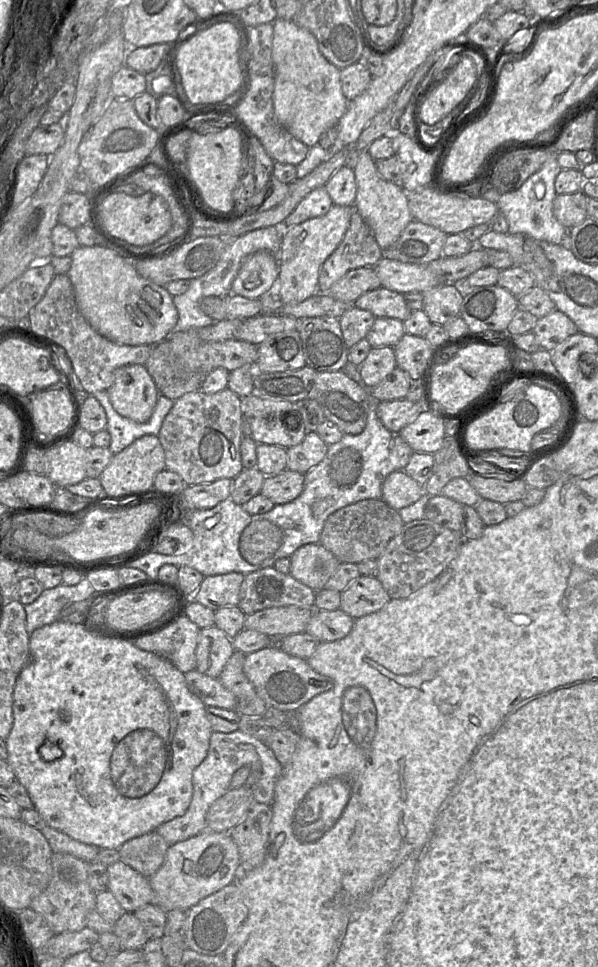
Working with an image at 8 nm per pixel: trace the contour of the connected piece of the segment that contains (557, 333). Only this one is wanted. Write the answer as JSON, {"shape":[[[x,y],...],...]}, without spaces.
{"shape":[[[556,309],[539,318],[532,331],[541,349],[551,352],[568,337],[579,332],[579,329],[566,314]]]}

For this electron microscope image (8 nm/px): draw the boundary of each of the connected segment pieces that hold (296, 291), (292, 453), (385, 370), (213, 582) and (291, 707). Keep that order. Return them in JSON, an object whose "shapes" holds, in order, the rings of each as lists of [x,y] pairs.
{"shapes":[[[[333,204],[323,216],[284,228],[282,244],[278,254],[279,275],[277,284],[277,291],[283,304],[297,304],[319,292],[320,268],[342,241],[350,225],[353,210],[354,204],[353,206]]],[[[316,431],[308,432],[300,444],[287,449],[287,469],[305,474],[324,459],[328,447]]],[[[393,347],[372,348],[366,359],[359,365],[359,373],[366,387],[374,388],[397,367]]],[[[239,572],[206,576],[190,599],[214,611],[238,606],[244,597],[244,579],[245,575]]],[[[264,647],[247,654],[243,671],[267,707],[275,707],[285,712],[297,712],[313,697],[334,686],[331,678],[316,672],[305,659],[289,655],[279,648]]]]}

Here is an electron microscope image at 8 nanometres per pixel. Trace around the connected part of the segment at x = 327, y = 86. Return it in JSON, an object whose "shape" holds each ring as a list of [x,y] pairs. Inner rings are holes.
{"shape":[[[293,20],[273,22],[274,112],[278,122],[307,147],[318,144],[323,132],[335,127],[348,108],[343,94],[340,69],[320,52],[315,36]]]}

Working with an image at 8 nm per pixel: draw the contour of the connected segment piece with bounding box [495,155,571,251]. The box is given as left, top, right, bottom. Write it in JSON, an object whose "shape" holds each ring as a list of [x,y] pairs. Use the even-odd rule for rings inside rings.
{"shape":[[[551,155],[520,188],[499,196],[495,204],[508,222],[509,233],[527,234],[538,240],[561,245],[571,251],[569,228],[560,224],[553,214],[553,201],[556,197],[554,183],[561,170],[557,162],[557,155]]]}

